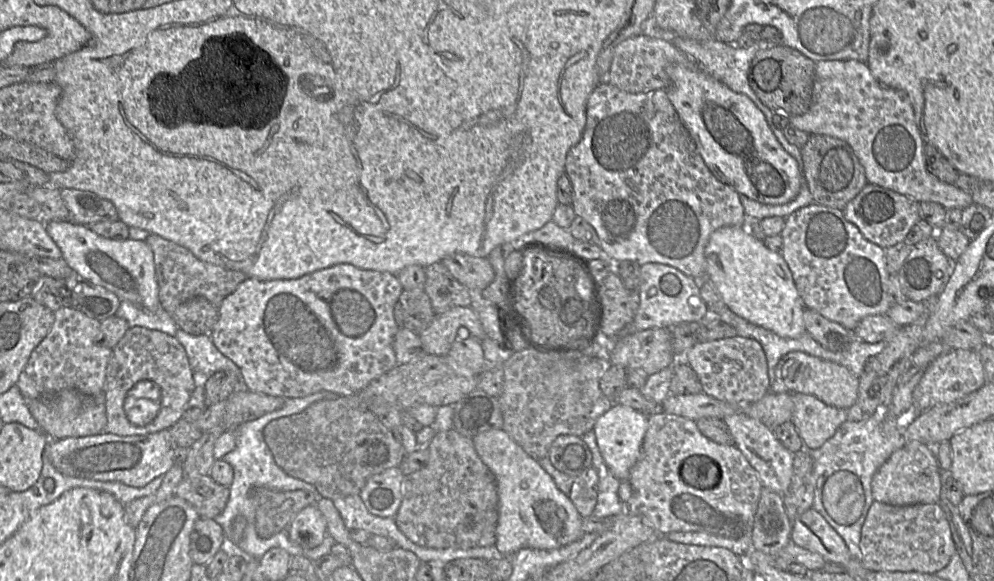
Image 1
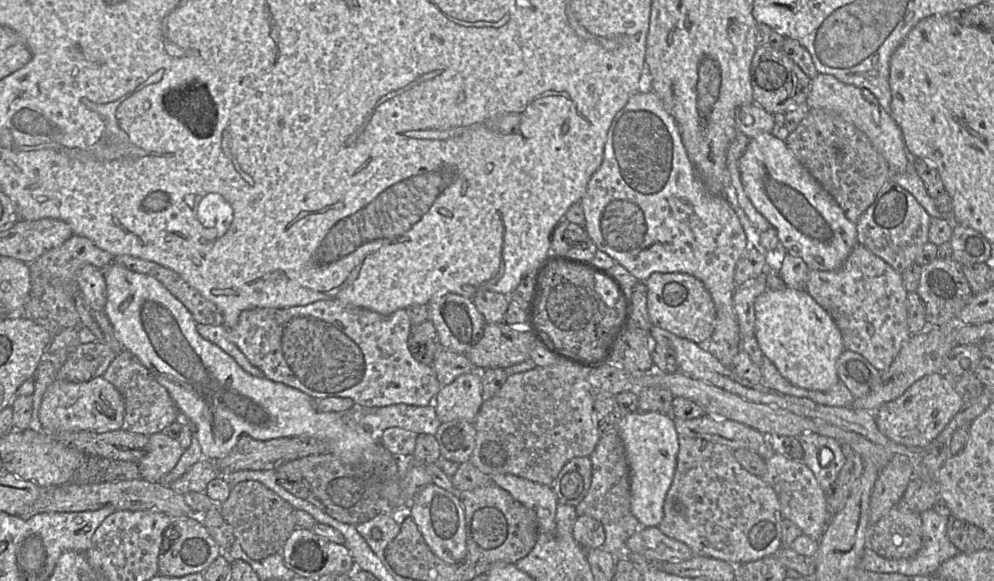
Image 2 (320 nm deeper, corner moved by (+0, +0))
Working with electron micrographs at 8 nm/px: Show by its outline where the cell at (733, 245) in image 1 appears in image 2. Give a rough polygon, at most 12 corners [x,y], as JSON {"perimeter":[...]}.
{"perimeter":[[807,290],[757,297],[754,337],[786,380],[840,381],[841,332]]}

